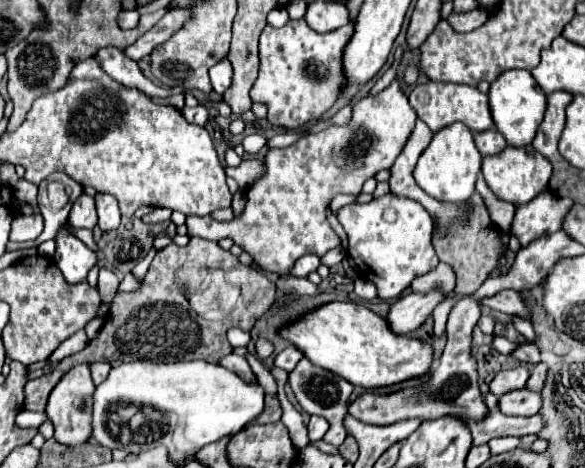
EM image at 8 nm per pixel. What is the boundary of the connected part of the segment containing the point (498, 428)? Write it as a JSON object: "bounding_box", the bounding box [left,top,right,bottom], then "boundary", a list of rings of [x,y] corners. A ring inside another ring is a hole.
{"bounding_box":[459,409,545,445],"boundary":[[[497,409],[487,413],[487,419],[473,421],[473,419],[467,419],[465,415],[461,415],[459,419],[467,423],[471,435],[473,435],[473,445],[483,445],[495,437],[505,437],[505,435],[523,437],[529,433],[539,433],[545,427],[545,419],[541,415],[509,417]]]}

